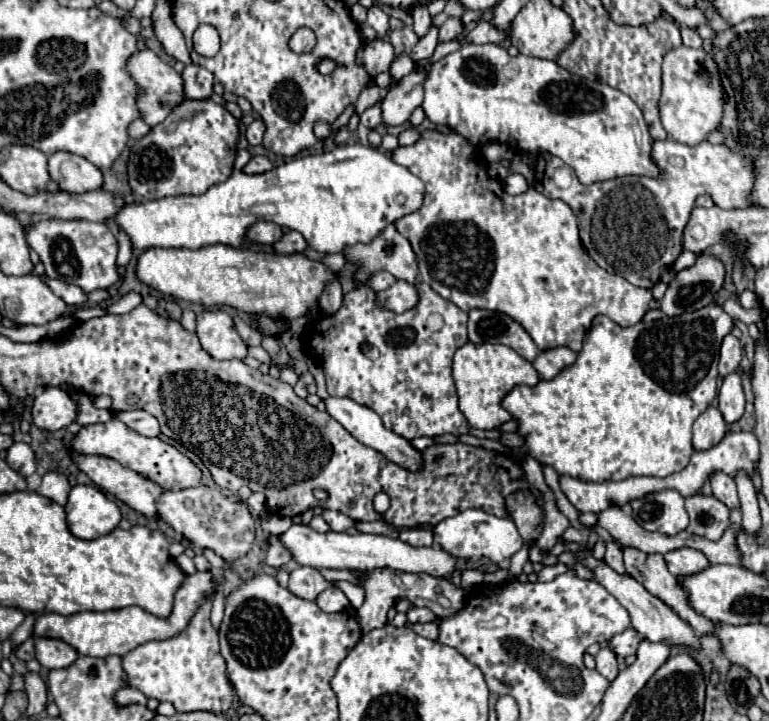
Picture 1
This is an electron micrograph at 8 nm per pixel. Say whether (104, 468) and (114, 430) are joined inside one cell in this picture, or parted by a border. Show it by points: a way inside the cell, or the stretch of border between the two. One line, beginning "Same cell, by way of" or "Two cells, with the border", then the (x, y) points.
Two cells, with the border (73, 455), (98, 455), (114, 459), (123, 467), (133, 469), (133, 471), (137, 471), (143, 477), (151, 479), (151, 481), (160, 485), (164, 490)

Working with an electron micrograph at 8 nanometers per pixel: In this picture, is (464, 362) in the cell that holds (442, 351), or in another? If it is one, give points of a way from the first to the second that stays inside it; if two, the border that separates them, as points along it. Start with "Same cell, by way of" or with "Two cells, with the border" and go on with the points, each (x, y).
Two cells, with the border (468, 342), (463, 347), (459, 347), (459, 350), (455, 353), (452, 374), (457, 390), (459, 409), (467, 418), (470, 428)

